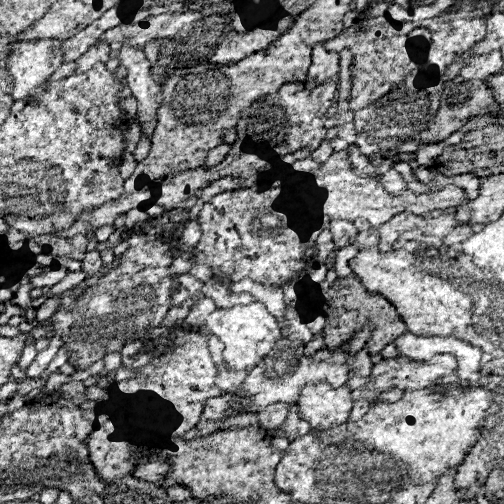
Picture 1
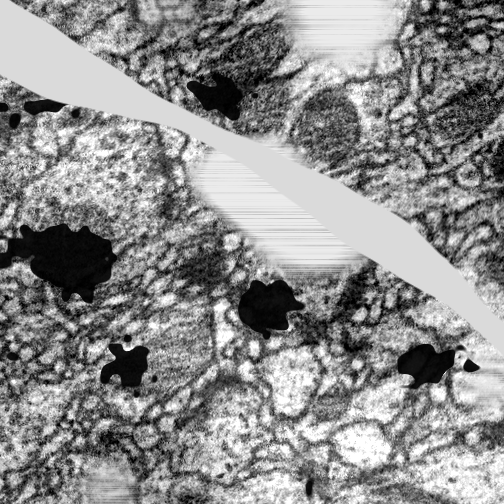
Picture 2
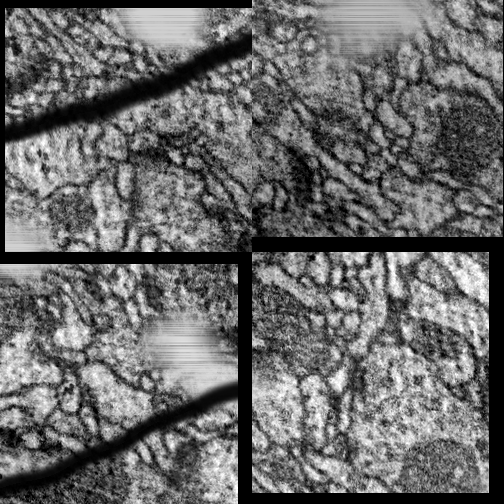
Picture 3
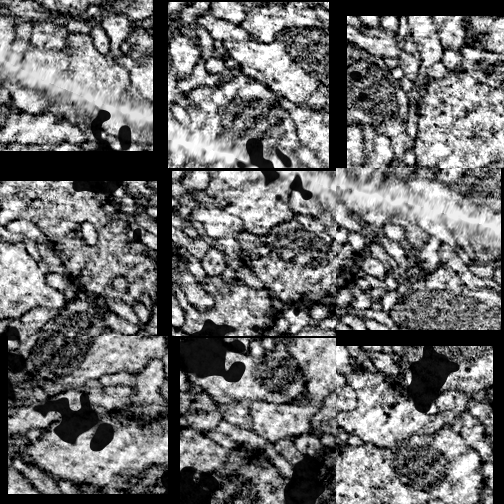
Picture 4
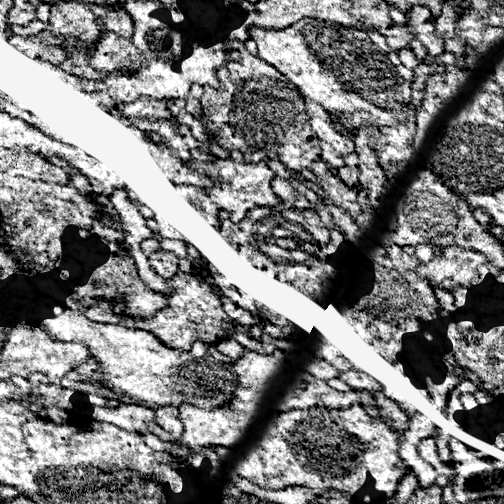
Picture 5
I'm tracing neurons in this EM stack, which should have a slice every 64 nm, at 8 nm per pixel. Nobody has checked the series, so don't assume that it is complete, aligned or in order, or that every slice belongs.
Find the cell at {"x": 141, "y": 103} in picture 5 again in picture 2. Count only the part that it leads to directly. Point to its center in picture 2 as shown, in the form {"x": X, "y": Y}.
{"x": 457, "y": 71}

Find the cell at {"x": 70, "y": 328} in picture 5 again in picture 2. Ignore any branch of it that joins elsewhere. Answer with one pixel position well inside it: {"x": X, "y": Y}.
{"x": 332, "y": 407}

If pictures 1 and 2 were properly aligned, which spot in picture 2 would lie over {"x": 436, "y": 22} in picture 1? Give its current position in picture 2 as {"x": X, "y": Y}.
{"x": 493, "y": 28}

